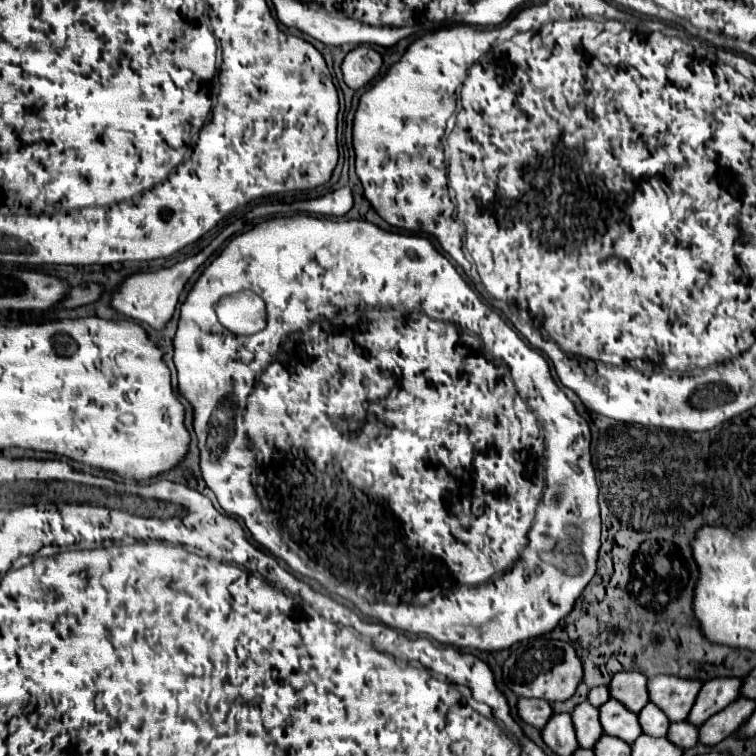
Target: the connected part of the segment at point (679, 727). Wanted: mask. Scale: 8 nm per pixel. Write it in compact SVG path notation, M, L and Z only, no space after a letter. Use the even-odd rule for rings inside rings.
M686 720L684 722L674 722L670 728L668 728L668 734L666 738L678 746L678 748L692 748L696 746L698 742L698 728L696 726L690 726Z

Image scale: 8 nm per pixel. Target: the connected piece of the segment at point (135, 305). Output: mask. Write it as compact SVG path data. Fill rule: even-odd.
M236 220L225 227L222 230L222 234L218 234L218 236L212 240L212 244L208 244L202 252L198 252L196 256L190 256L190 258L186 258L186 260L182 260L182 262L176 262L172 267L164 267L156 271L140 270L136 272L136 274L130 274L130 276L120 284L120 288L118 288L116 292L112 292L112 296L110 296L110 306L112 306L116 312L124 314L126 318L134 318L134 320L138 320L138 322L144 322L144 324L148 324L148 326L154 328L154 330L164 330L164 326L168 324L168 320L170 320L172 314L174 314L174 308L176 308L176 304L178 304L178 296L180 296L180 292L184 290L186 280L196 272L198 266L202 266L202 264L222 246L222 242L226 242L226 240L241 232L244 226L245 224L242 220Z

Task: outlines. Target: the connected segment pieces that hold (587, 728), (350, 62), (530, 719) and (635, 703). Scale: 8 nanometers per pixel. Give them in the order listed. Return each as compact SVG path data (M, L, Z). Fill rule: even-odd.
M582 702L572 710L570 716L572 716L578 746L592 748L594 742L602 736L602 728L598 726L598 708L590 706L588 702Z
M356 46L346 54L342 62L342 74L346 86L350 86L352 90L366 86L380 72L380 66L382 58L376 50L368 46Z
M518 698L516 708L518 708L518 716L526 724L530 724L534 728L542 728L550 720L550 716L552 716L550 704L542 702L542 700L534 700L534 698L532 700L530 698Z
M618 672L608 684L610 698L622 702L630 712L640 712L646 702L646 676L638 672Z

